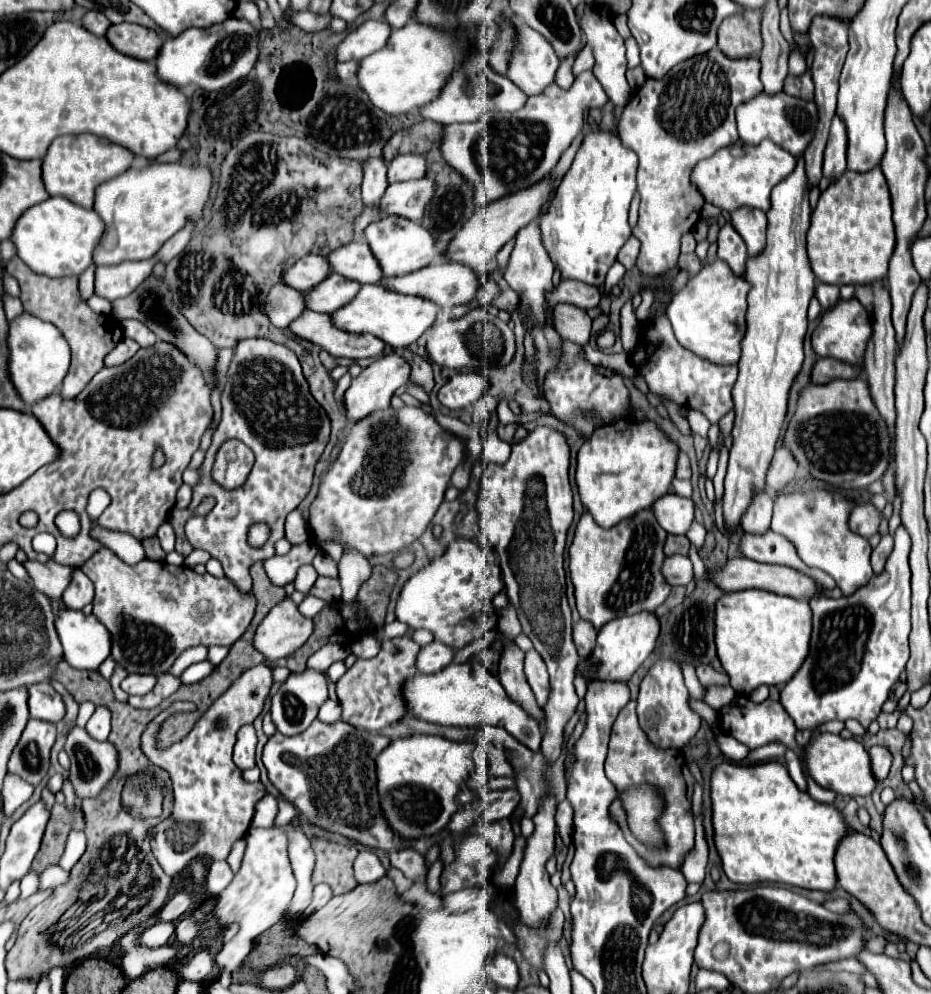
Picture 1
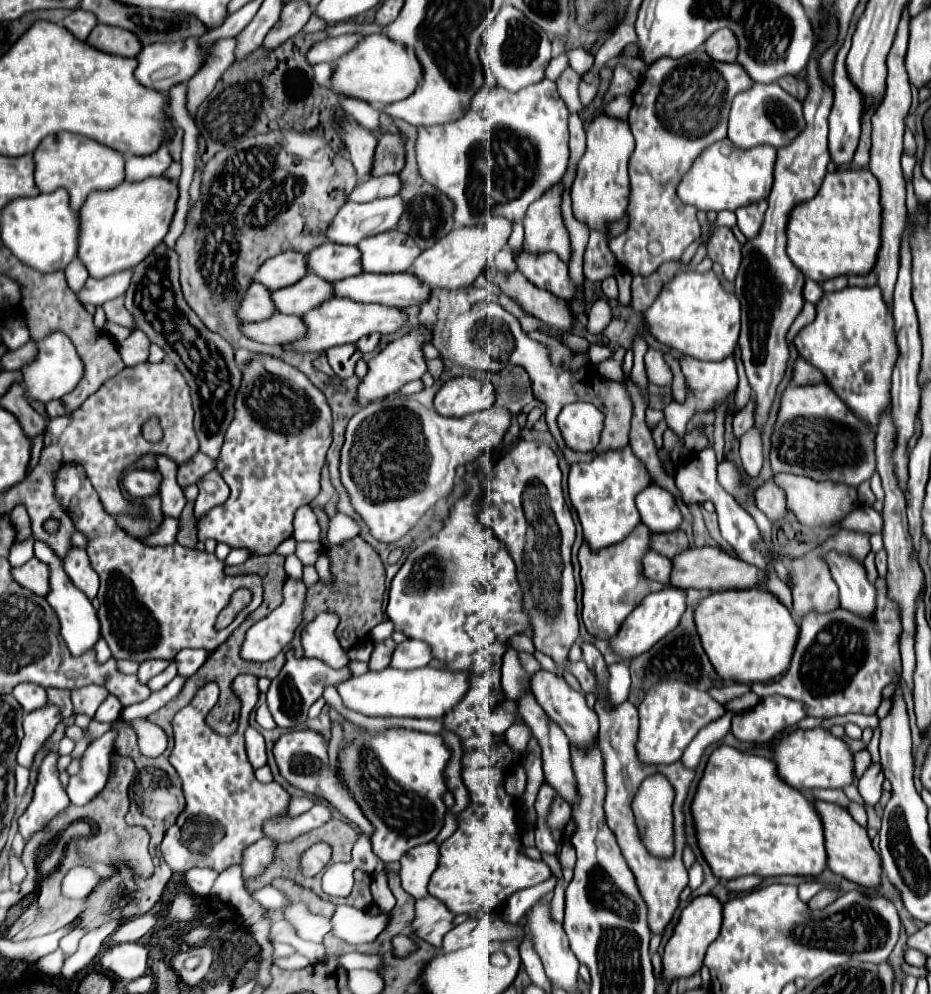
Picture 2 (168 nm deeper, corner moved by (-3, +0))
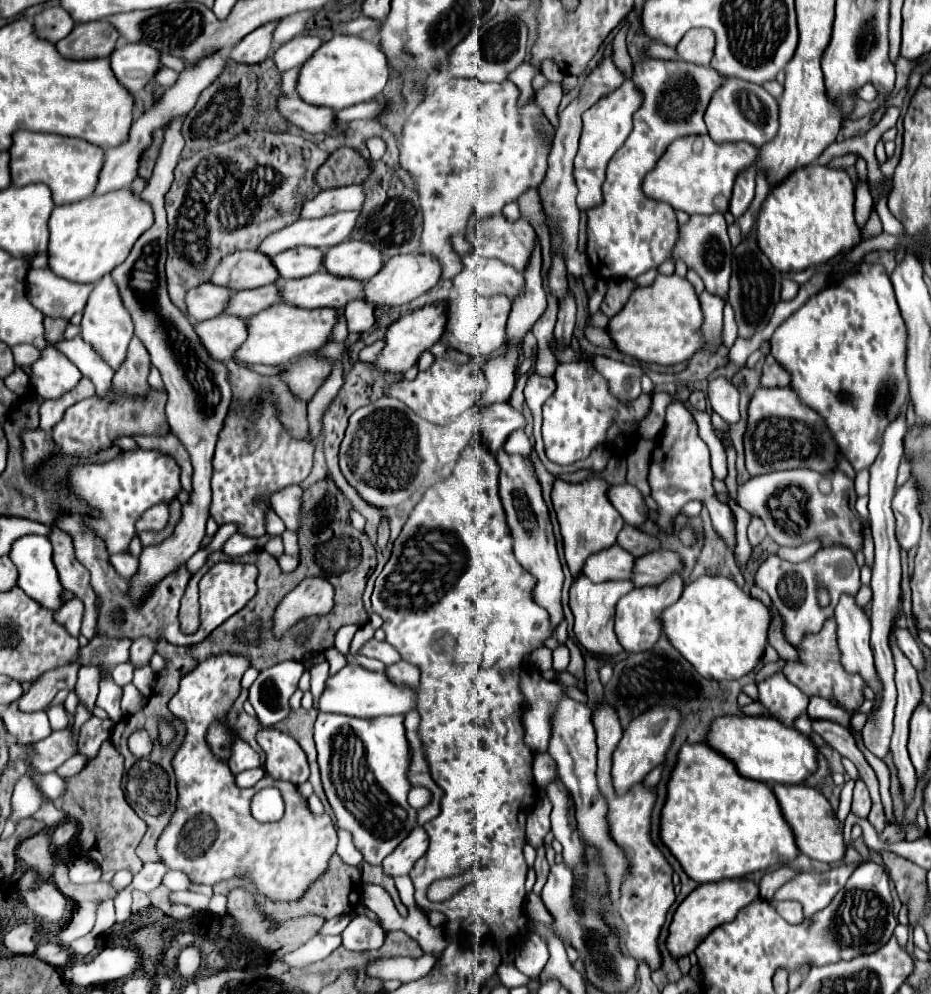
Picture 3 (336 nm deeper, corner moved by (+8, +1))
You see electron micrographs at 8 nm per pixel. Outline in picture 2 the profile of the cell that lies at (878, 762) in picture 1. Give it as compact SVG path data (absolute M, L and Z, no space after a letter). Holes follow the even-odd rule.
M870 764L866 768L866 772L862 774L862 778L858 780L858 790L864 798L866 804L874 806L880 800L880 792L882 792L882 782L884 782L884 774L882 774L882 766L880 764Z

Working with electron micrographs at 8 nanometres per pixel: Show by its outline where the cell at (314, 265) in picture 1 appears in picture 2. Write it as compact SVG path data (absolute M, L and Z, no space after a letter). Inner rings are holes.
M284 252L280 256L268 258L256 272L254 280L268 286L270 290L280 290L292 286L292 282L298 282L306 274L308 274L306 256L298 252Z

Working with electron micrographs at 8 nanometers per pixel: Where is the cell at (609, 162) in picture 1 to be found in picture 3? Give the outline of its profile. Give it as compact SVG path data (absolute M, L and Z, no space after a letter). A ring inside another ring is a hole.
M629 79L609 95L601 97L583 117L583 135L579 153L575 157L575 181L579 187L577 205L579 209L591 209L597 203L601 203L601 185L605 181L605 169L609 159L615 155L615 151L625 143L625 139L631 133L633 125L633 113L641 107L641 91L635 87L635 83Z

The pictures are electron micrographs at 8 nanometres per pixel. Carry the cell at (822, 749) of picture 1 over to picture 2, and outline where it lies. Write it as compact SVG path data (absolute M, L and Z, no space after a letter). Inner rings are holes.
M812 728L812 730L796 730L788 736L784 736L774 750L774 762L778 766L778 774L782 780L786 780L790 786L798 788L800 792L812 790L812 788L840 788L844 790L850 786L856 778L854 774L854 752L850 746L842 740L826 732L824 728Z

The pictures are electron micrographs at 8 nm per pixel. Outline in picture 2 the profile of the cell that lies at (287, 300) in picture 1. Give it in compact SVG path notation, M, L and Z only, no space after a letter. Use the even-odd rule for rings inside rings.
M252 284L248 288L248 298L244 298L240 306L240 318L246 322L262 322L276 314L276 306L272 302L272 292L262 284Z

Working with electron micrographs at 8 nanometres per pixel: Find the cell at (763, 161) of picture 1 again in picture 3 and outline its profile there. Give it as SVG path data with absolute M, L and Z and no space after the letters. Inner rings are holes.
M709 135L681 137L667 147L657 165L645 175L641 189L645 197L669 203L687 215L725 213L737 173L755 159L757 147L749 143L713 143Z

